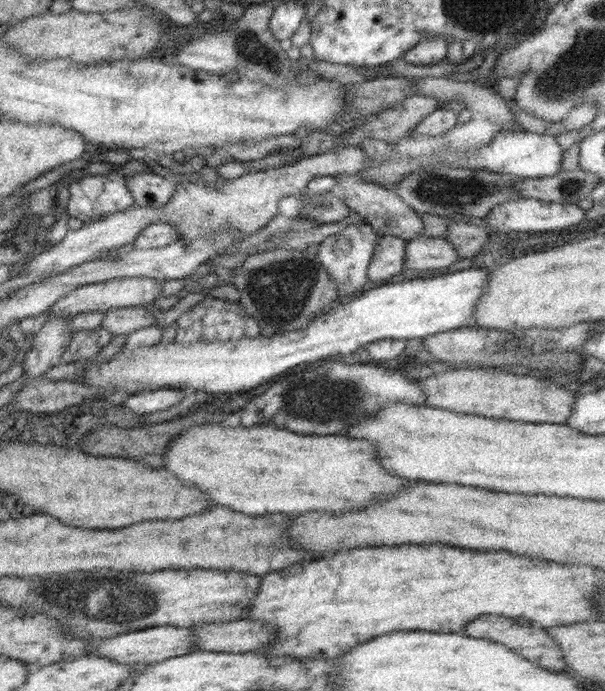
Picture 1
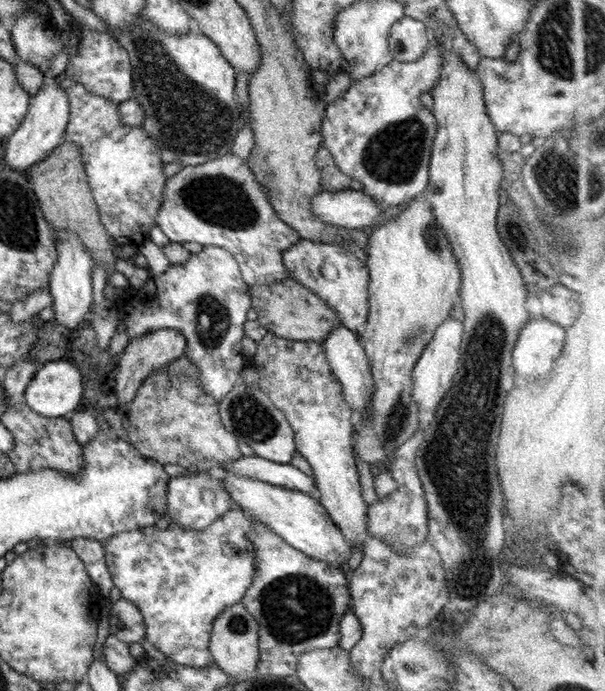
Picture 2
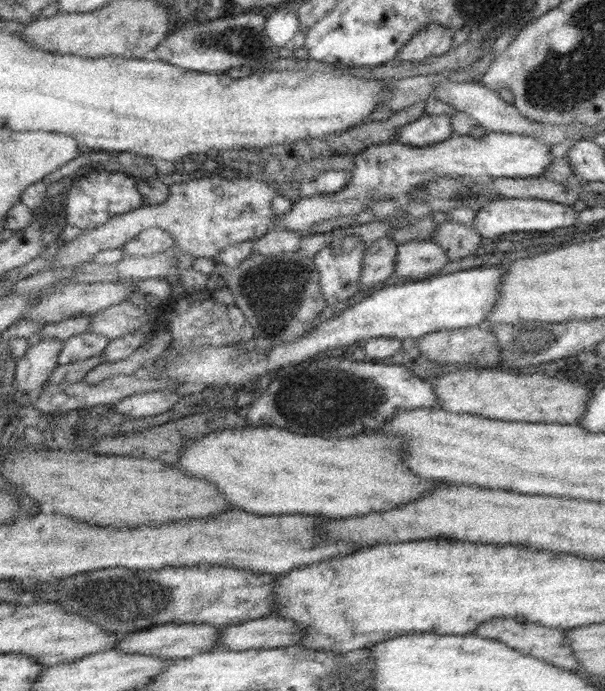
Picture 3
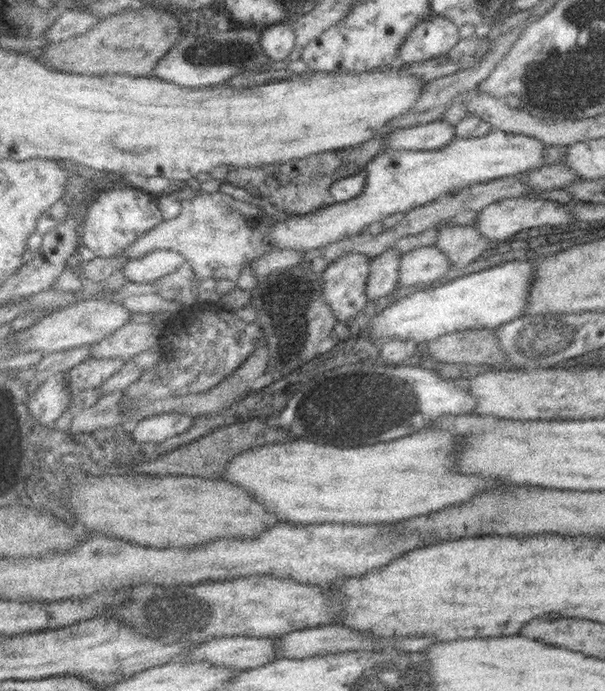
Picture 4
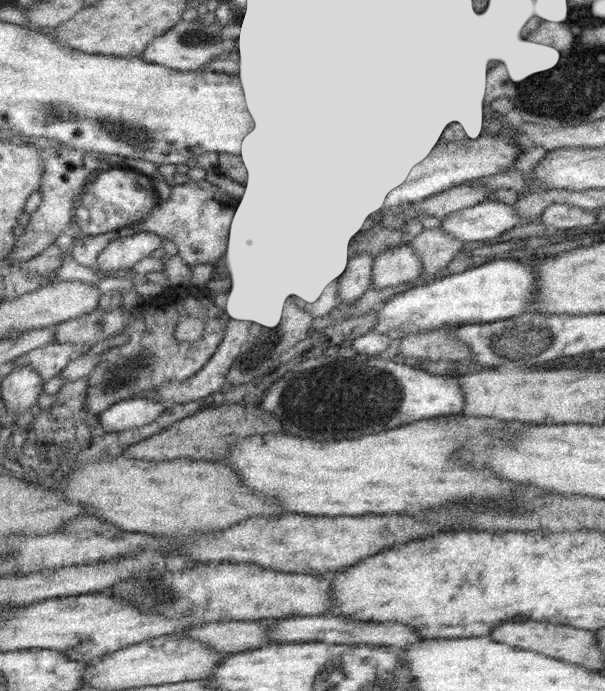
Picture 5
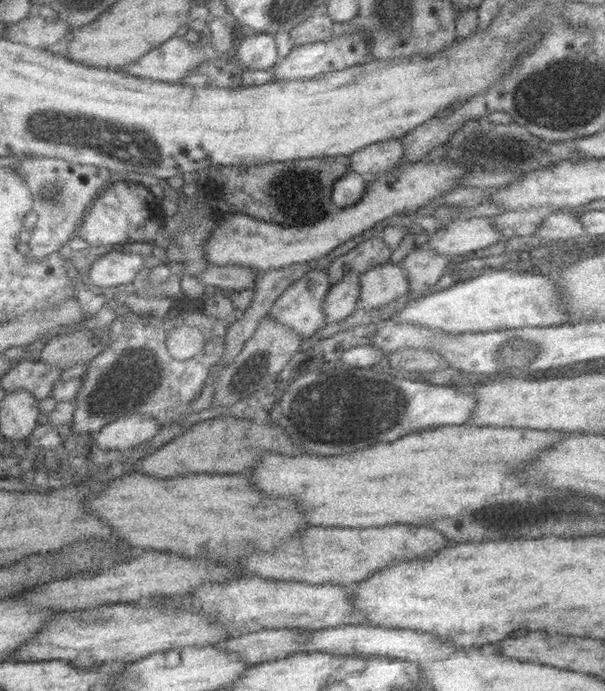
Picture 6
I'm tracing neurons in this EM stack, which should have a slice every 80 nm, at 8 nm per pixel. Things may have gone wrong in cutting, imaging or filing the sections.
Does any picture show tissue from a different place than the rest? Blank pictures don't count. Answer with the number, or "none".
2

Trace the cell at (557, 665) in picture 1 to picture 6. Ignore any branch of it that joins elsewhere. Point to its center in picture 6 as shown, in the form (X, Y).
(594, 656)

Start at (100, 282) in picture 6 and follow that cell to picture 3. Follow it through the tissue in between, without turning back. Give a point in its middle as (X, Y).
(155, 241)

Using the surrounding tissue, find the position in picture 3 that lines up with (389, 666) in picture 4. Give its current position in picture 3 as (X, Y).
(353, 660)

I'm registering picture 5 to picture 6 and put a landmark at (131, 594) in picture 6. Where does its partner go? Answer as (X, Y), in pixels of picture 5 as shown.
(130, 580)

